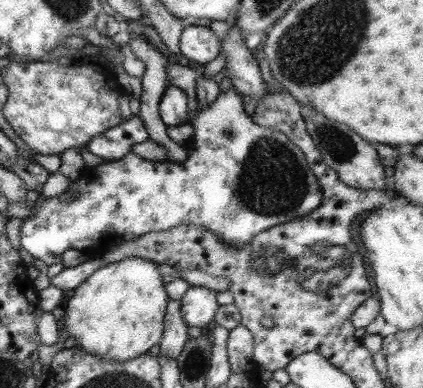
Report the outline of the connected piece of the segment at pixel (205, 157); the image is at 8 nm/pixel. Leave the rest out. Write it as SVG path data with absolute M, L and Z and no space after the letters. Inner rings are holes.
M231 87L225 92L220 91L215 101L209 103L209 106L198 107L194 113L189 111L188 123L189 126L193 128L193 134L191 134L189 141L185 144L187 158L183 162L143 161L128 150L127 154L124 154L119 160L103 161L98 165L90 167L84 166L80 171L79 177L75 178L74 182L71 182L63 193L45 198L45 202L43 202L41 206L37 206L35 210L30 210L30 214L22 219L18 230L21 248L23 248L29 256L41 260L43 264L57 264L60 262L61 253L65 252L65 250L69 250L69 248L84 253L103 252L109 249L109 247L116 247L121 242L132 241L141 235L149 233L149 231L163 231L163 229L170 229L177 225L187 224L209 229L211 233L215 233L217 237L221 237L223 243L225 243L227 247L241 247L245 245L247 241L251 241L251 238L258 235L261 231L265 231L275 225L289 222L294 218L302 217L303 214L309 214L309 212L315 210L315 207L319 206L319 202L321 202L321 189L319 189L319 183L315 181L315 175L313 175L307 166L304 154L285 137L285 134L280 133L279 130L254 123L251 116L243 111L244 103L246 103L246 101L243 100L243 97Z

